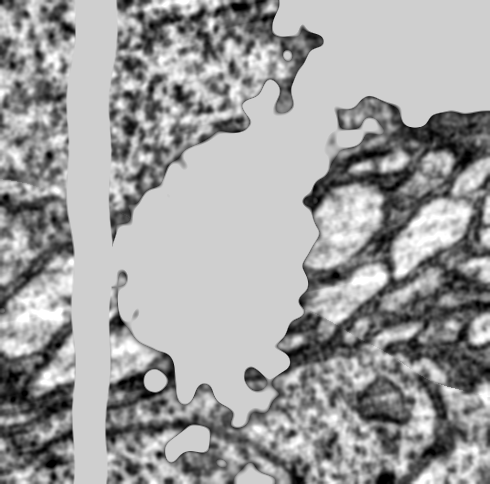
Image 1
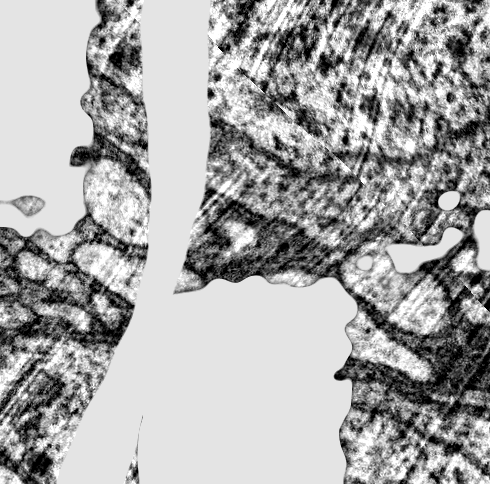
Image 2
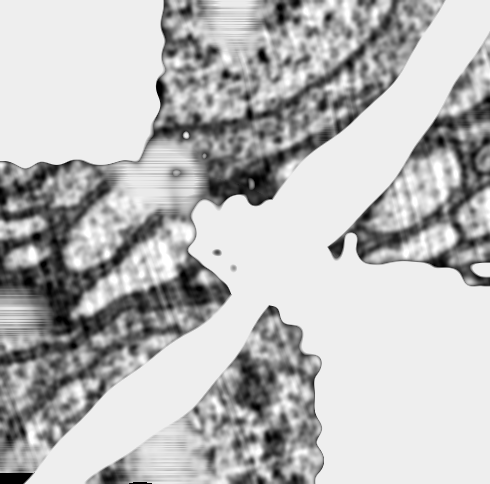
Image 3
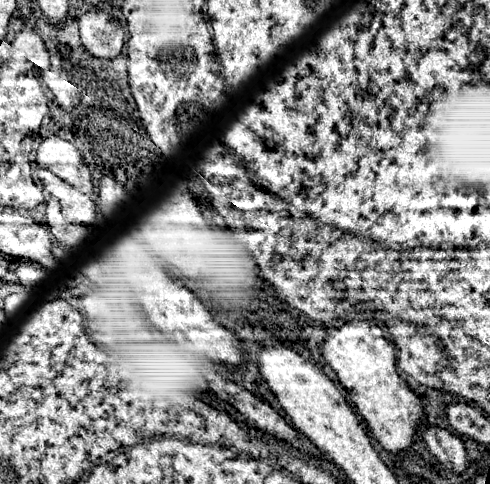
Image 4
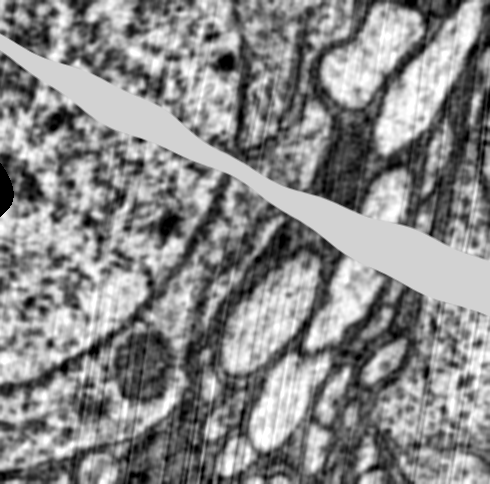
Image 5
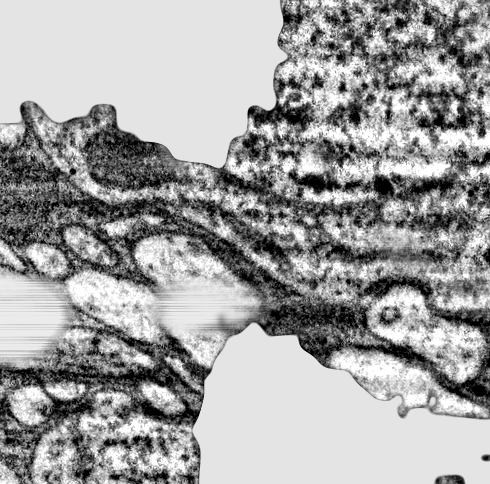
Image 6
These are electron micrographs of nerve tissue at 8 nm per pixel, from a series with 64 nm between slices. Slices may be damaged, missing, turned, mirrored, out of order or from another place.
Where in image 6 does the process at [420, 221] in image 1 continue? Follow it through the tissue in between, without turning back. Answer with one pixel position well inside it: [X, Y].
[125, 305]

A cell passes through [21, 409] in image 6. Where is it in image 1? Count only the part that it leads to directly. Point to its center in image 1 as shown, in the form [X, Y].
[485, 328]

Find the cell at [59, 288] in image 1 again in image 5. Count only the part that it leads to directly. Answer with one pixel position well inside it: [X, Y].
[352, 75]

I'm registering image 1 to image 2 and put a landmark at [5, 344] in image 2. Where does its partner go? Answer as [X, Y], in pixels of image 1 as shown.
[441, 365]

